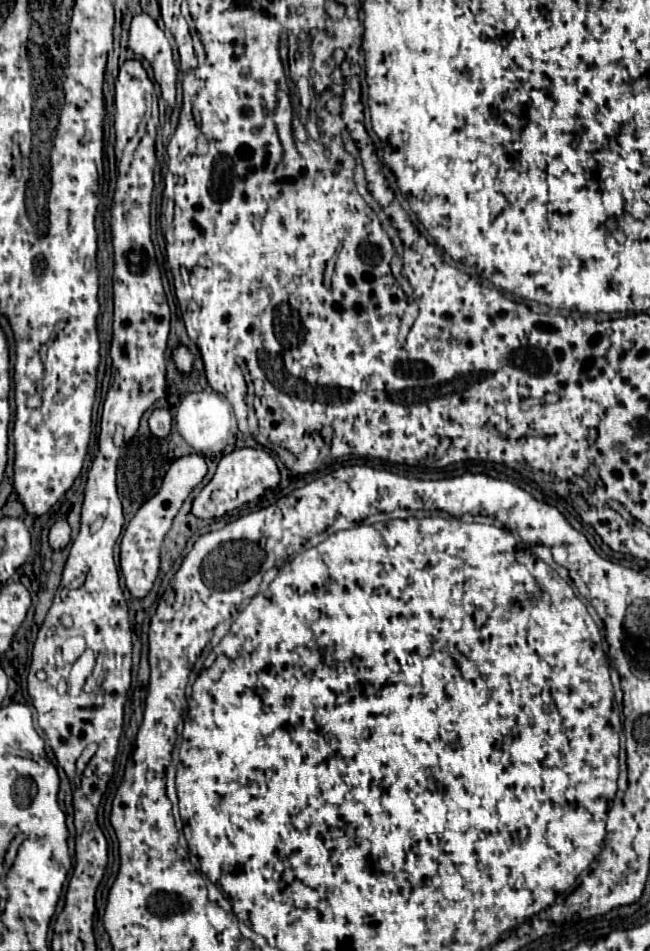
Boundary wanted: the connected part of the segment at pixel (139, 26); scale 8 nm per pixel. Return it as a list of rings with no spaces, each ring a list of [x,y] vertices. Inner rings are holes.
[[[137,15],[133,17],[131,29],[129,29],[129,47],[143,55],[149,65],[153,67],[155,81],[161,87],[161,95],[167,103],[167,115],[175,109],[175,83],[177,83],[177,67],[173,63],[171,45],[165,37],[165,33],[157,27],[157,23],[149,15]]]

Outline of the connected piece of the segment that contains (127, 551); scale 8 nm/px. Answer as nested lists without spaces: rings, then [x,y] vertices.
[[[187,455],[181,459],[175,459],[159,487],[159,491],[139,507],[139,511],[129,521],[125,535],[121,539],[121,571],[125,577],[125,585],[131,591],[133,597],[145,597],[153,581],[159,573],[159,549],[163,543],[165,533],[171,529],[171,521],[181,509],[181,503],[189,497],[189,493],[203,481],[207,475],[207,463],[201,455]]]

